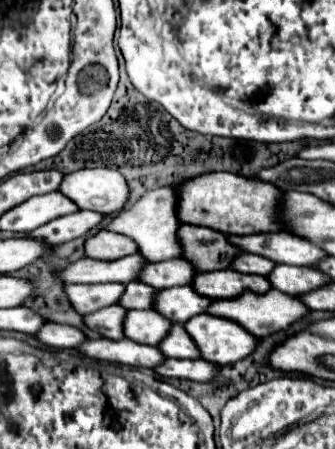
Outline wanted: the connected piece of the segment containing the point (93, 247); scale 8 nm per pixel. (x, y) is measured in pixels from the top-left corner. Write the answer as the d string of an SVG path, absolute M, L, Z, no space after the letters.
M100 230L84 242L84 256L94 260L118 260L128 254L136 254L130 238L120 238L118 234Z

